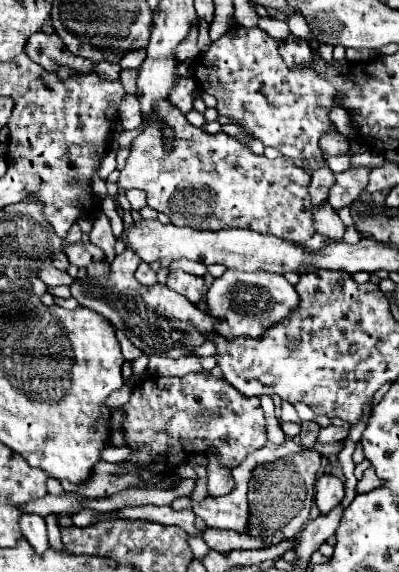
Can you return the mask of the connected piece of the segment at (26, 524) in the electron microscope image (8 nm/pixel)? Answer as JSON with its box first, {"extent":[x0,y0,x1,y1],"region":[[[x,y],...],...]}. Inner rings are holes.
{"extent":[21,515,49,553],"region":[[[23,515],[21,517],[21,531],[23,537],[33,545],[35,553],[45,553],[49,549],[49,541],[47,541],[47,525],[45,519],[39,515]]]}

